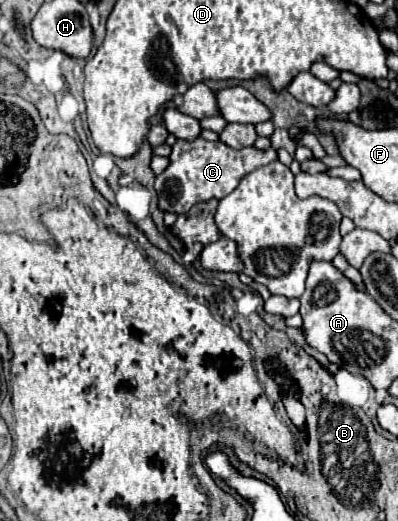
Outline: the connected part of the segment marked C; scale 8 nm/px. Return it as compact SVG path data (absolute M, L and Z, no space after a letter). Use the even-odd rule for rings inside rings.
M198 136L194 138L194 142L176 140L168 160L170 160L168 168L162 174L158 174L154 180L154 190L158 194L158 208L162 212L184 214L198 202L222 200L224 196L228 196L238 186L238 182L246 174L250 174L250 170L256 170L258 166L264 166L268 162L274 162L276 150L270 148L268 152L262 152L262 150L256 150L254 146L234 150L220 140L208 142L202 136Z

